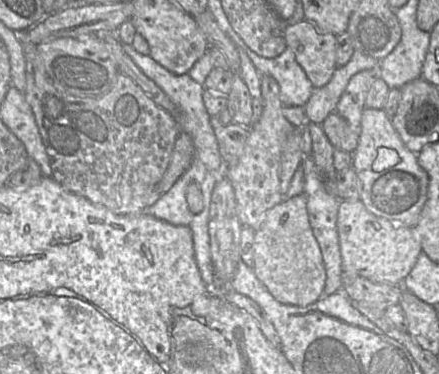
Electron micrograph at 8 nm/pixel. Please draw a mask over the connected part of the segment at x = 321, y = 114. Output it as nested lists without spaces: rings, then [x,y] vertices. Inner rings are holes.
[[[364,54],[363,57],[354,57],[347,64],[336,67],[330,81],[323,87],[315,89],[304,105],[307,122],[321,125],[335,111],[351,77],[360,71],[373,69],[378,66],[379,62]]]

